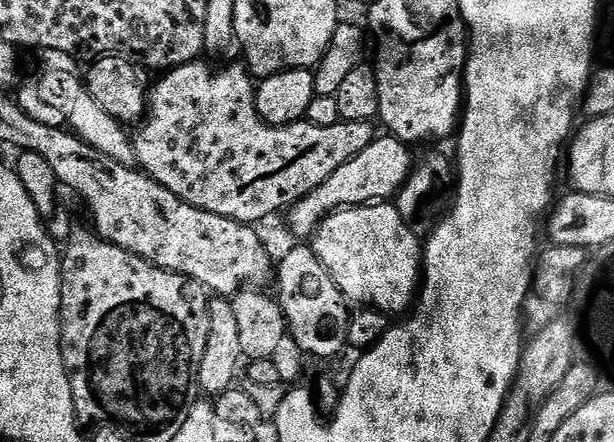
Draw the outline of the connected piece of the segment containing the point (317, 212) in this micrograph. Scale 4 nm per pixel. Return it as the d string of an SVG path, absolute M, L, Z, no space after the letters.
M380 135L365 150L361 150L357 158L345 162L341 170L333 170L331 177L321 182L317 190L313 190L305 198L291 205L289 224L291 220L292 230L299 236L310 238L319 228L319 223L327 219L331 213L339 211L340 208L354 208L357 204L390 201L411 174L413 167L411 152L412 149L402 140L398 140L396 136Z

